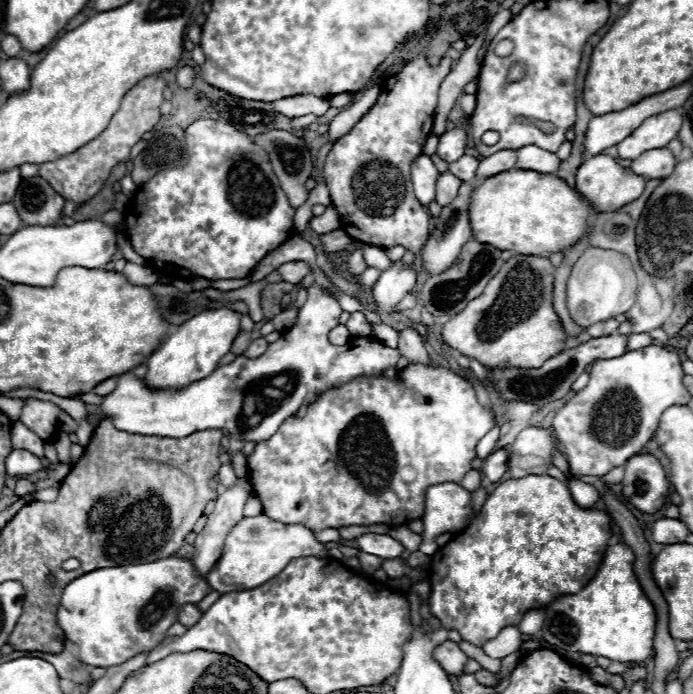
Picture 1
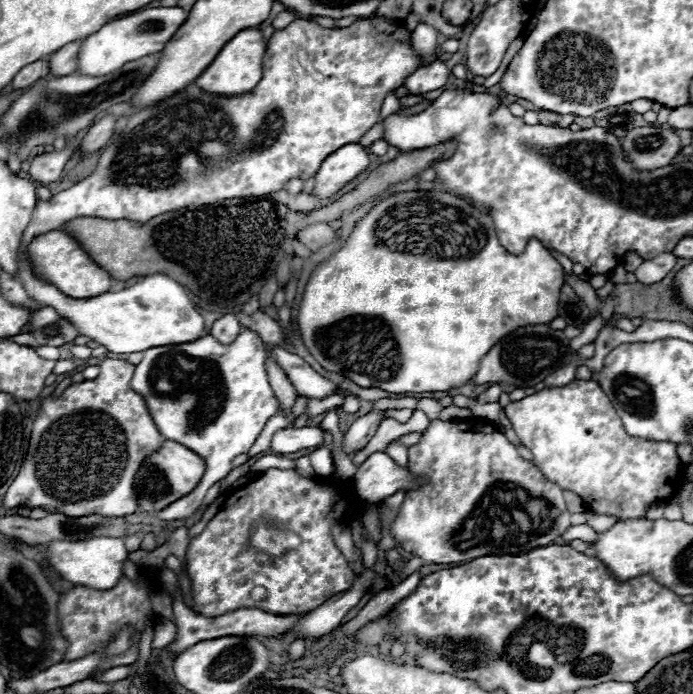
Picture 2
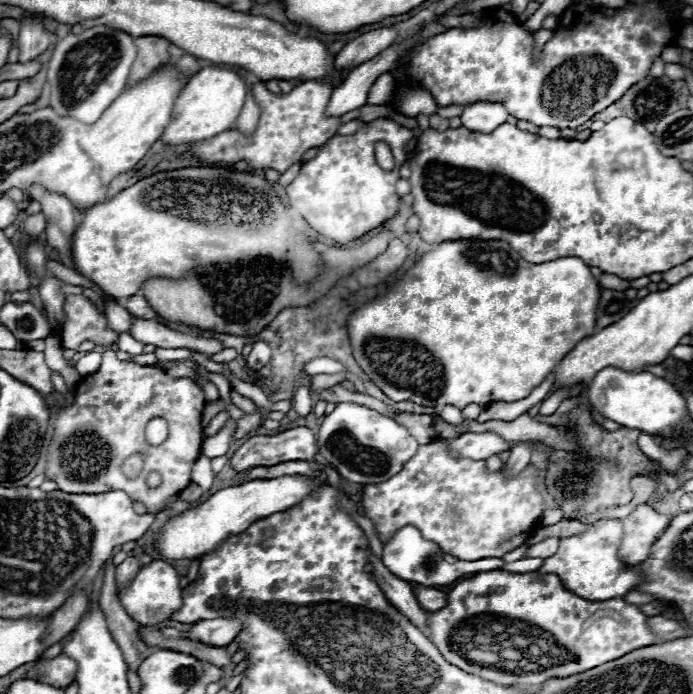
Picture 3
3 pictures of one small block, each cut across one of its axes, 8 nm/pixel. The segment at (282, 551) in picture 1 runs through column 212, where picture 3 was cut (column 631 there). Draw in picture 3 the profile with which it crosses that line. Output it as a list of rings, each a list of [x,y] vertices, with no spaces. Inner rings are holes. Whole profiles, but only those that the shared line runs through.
[[[600,518],[590,528],[576,536],[560,538],[560,548],[554,556],[546,558],[540,572],[558,574],[562,584],[586,600],[610,600],[626,596],[630,590],[644,582],[644,572],[640,566],[626,566],[618,558],[622,542],[622,522],[618,518]]]

